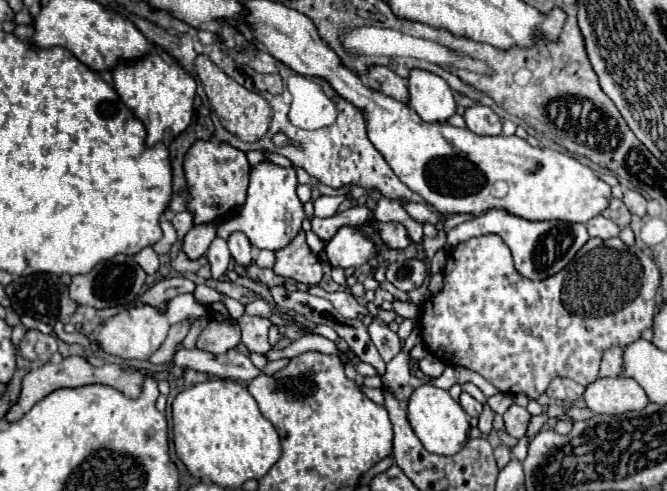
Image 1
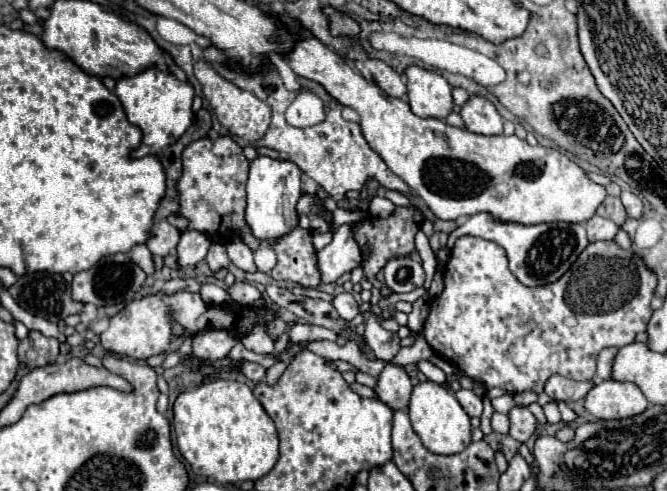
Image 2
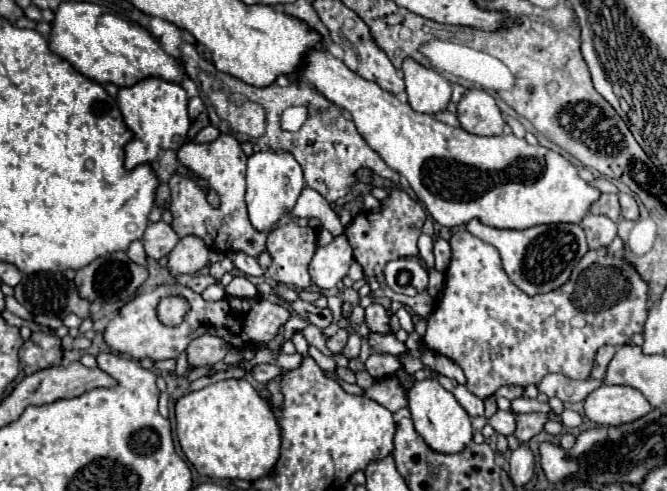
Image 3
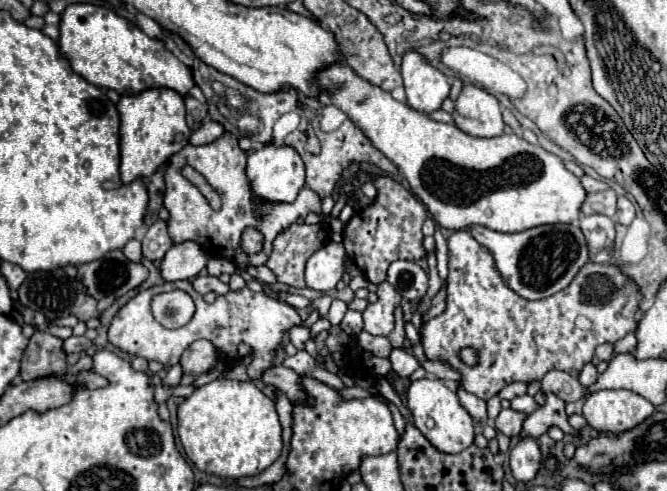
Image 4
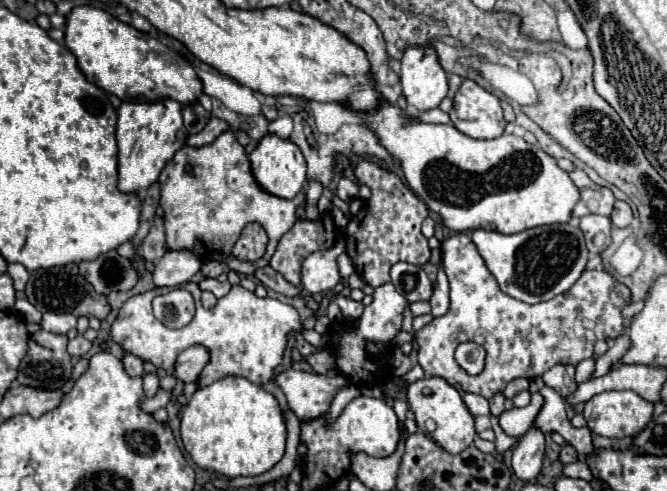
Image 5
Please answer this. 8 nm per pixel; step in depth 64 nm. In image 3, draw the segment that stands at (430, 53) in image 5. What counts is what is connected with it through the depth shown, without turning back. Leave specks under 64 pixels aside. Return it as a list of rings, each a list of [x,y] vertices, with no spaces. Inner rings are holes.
[[[410,58],[404,60],[402,72],[406,80],[408,104],[412,106],[414,112],[438,114],[446,110],[450,102],[452,86],[442,74],[438,74],[436,70],[424,68]]]

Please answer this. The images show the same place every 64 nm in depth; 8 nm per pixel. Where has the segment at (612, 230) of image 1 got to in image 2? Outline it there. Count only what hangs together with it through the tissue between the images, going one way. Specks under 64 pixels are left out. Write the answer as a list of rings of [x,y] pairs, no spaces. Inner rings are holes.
[[[592,216],[590,220],[584,222],[584,228],[588,230],[588,240],[596,242],[596,240],[612,240],[618,232],[618,226],[602,216]]]

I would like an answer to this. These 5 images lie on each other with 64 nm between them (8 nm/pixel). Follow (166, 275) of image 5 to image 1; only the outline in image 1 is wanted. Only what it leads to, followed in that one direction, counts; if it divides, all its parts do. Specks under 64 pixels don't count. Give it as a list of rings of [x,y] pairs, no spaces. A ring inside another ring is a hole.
[[[214,220],[212,224],[196,224],[192,226],[192,230],[186,234],[184,238],[184,246],[182,250],[186,252],[188,258],[200,258],[202,254],[206,254],[210,242],[216,238],[216,228],[218,228],[220,220]]]

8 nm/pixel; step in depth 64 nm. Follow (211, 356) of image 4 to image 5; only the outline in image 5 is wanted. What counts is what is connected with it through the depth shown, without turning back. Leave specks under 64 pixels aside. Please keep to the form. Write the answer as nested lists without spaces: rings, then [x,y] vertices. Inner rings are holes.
[[[196,344],[192,348],[186,348],[180,356],[178,356],[178,362],[176,362],[176,368],[174,368],[174,374],[178,380],[182,382],[194,382],[198,380],[200,372],[204,370],[204,366],[208,364],[210,356],[208,356],[208,348]]]

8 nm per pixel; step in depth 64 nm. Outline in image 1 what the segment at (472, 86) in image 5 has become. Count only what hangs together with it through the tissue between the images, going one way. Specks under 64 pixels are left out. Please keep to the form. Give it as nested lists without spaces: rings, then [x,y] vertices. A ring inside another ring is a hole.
[[[476,104],[476,106],[468,108],[466,114],[464,114],[464,120],[466,120],[468,130],[478,134],[478,136],[498,136],[498,134],[502,134],[502,120],[488,106]]]

